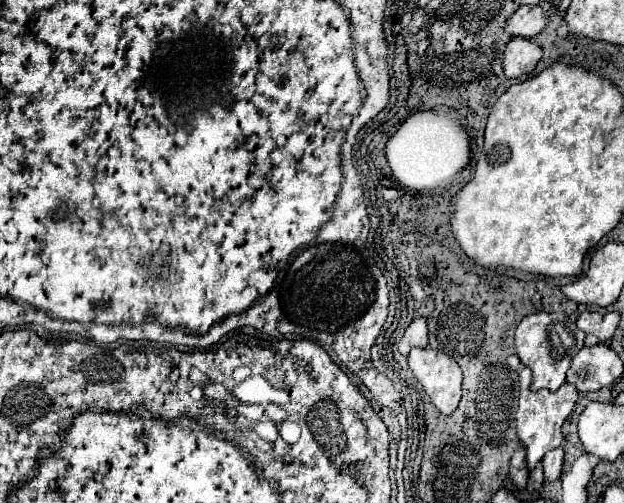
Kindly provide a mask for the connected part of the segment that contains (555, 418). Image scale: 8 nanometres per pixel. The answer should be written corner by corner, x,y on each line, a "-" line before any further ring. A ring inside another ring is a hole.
524,368
520,372
520,404
518,404
518,412
516,412
516,428
518,428
518,440
520,440
522,448
526,450
528,470
532,470
544,458
544,454
548,450
554,450
556,446
562,444
562,440
564,440
562,424
578,400
578,390
572,384
564,384
556,392
546,392
546,390
532,392
528,388
530,380
532,380
530,370

